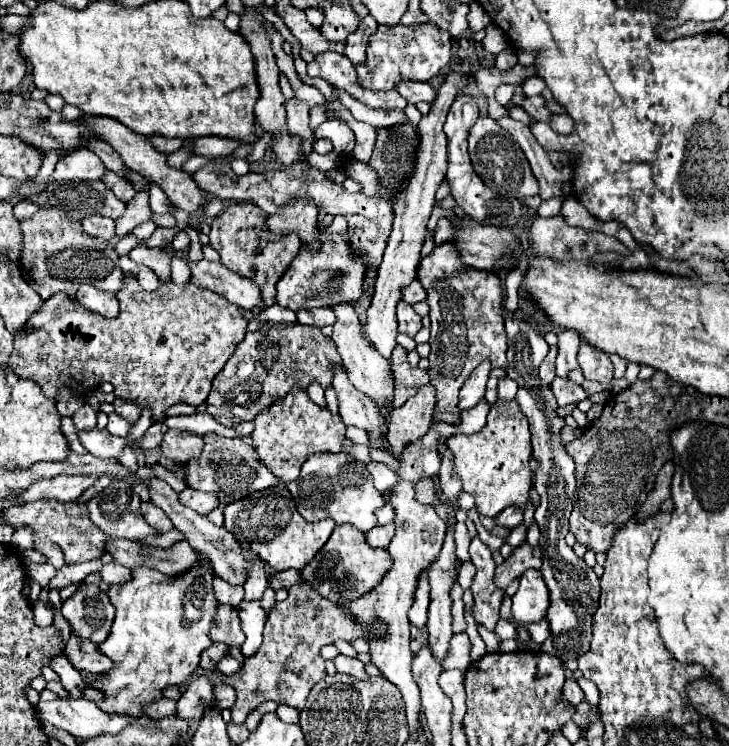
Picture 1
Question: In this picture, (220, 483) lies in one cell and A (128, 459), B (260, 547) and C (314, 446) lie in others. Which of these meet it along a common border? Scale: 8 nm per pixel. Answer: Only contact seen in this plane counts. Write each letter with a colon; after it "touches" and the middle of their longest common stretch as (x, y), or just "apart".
A: apart
B: touches (251, 493)
C: touches (266, 466)

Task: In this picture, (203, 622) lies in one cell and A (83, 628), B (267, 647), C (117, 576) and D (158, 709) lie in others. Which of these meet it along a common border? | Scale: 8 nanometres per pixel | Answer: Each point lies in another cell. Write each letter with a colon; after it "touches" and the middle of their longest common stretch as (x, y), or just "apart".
A: touches (113, 619)
B: apart
C: touches (125, 581)
D: touches (148, 702)

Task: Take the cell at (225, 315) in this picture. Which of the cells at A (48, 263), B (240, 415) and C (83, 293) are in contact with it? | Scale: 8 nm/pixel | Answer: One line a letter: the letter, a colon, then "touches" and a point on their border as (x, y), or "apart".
A: touches (62, 291)
B: touches (222, 368)
C: touches (98, 312)

